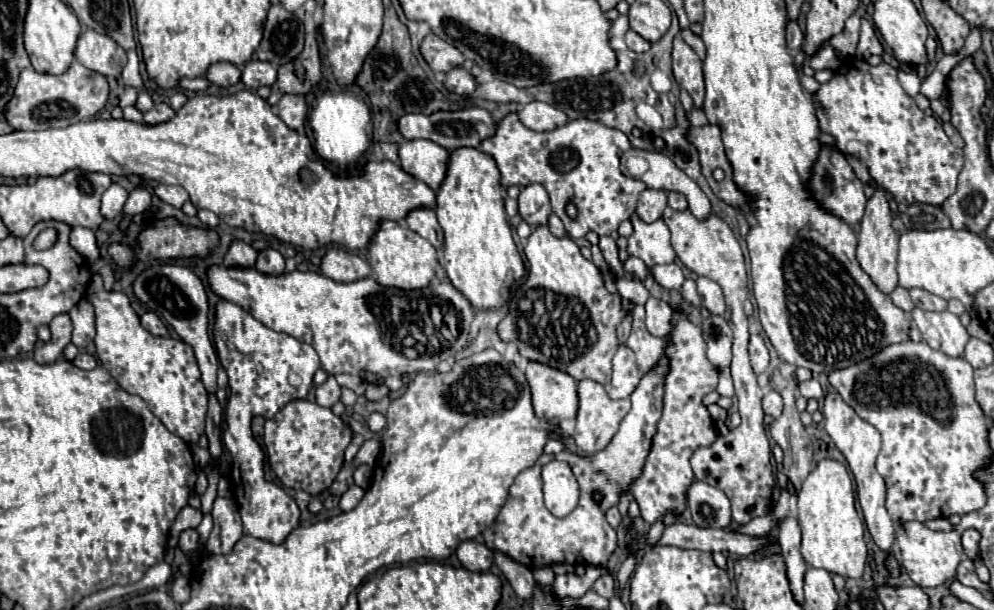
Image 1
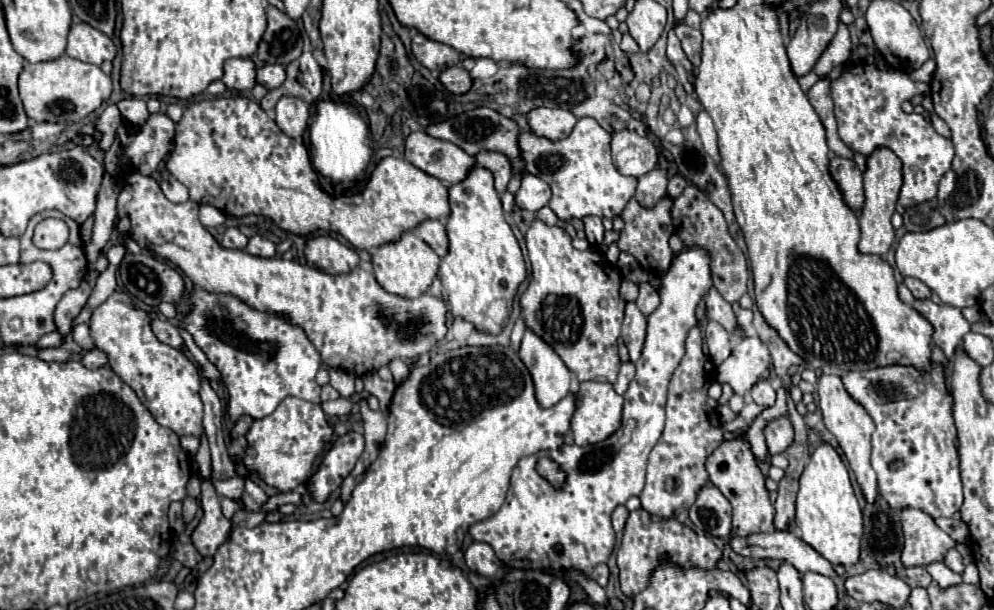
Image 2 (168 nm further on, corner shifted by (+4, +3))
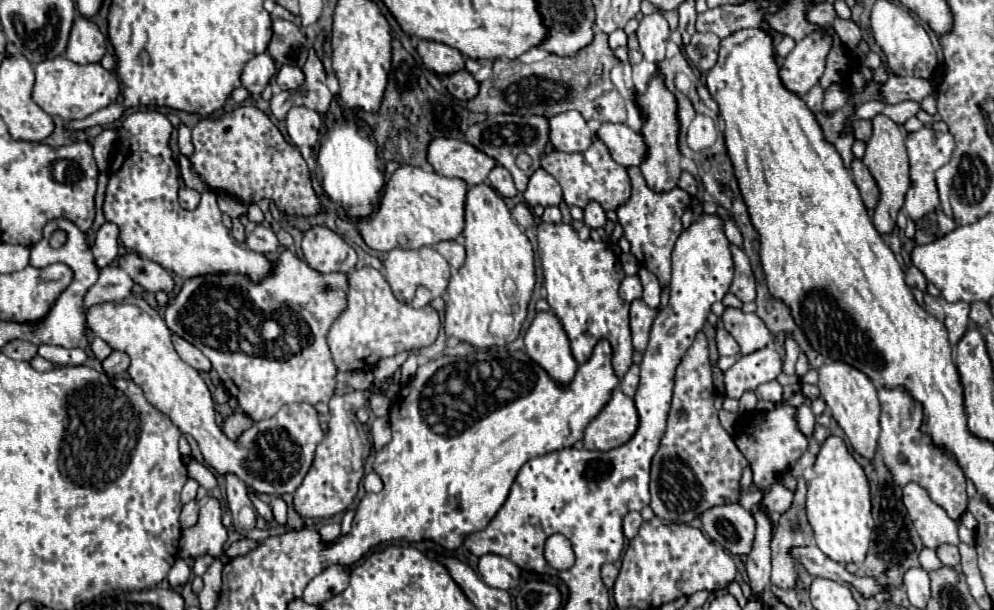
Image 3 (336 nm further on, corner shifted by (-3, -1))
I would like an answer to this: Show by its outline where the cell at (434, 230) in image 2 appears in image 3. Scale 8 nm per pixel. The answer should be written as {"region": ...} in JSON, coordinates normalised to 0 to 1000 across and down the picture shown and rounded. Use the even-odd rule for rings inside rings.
{"region":[[[448,393],[448,397],[442,397],[438,407],[456,439],[462,439],[468,426],[468,407],[462,393]]]}

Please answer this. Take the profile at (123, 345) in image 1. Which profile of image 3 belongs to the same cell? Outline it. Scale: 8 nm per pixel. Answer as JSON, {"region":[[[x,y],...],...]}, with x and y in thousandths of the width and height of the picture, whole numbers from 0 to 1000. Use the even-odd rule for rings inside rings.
{"region":[[[132,485],[126,492],[129,495],[106,495],[106,498],[92,502],[88,508],[88,531],[96,544],[96,551],[106,557],[114,574],[122,574],[132,587],[128,610],[130,610],[132,623],[144,639],[146,652],[158,672],[162,672],[166,682],[170,682],[172,692],[184,711],[190,711],[198,721],[202,741],[206,744],[206,757],[212,767],[216,767],[218,774],[238,777],[255,807],[279,810],[279,813],[295,810],[299,803],[299,797],[305,790],[307,777],[311,774],[311,764],[315,761],[319,728],[323,725],[323,718],[327,718],[327,708],[323,705],[323,695],[321,695],[319,672],[313,662],[289,662],[273,689],[257,692],[251,705],[244,708],[244,718],[240,725],[232,725],[216,692],[216,662],[214,662],[214,652],[212,652],[212,643],[210,643],[206,623],[200,616],[200,610],[196,603],[186,597],[180,587],[180,580],[176,577],[176,570],[172,564],[172,541],[166,534],[166,525],[145,490]]]}

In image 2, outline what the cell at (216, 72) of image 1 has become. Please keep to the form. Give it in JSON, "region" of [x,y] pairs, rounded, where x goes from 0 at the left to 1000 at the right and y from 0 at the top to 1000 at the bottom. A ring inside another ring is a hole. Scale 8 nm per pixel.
{"region":[[[254,95],[227,98],[223,134],[235,148],[254,148],[258,138],[258,102]]]}

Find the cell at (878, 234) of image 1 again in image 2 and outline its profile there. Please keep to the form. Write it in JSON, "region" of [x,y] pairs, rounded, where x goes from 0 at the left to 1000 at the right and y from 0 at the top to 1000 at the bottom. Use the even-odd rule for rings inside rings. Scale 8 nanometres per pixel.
{"region":[[[881,243],[871,259],[871,279],[869,279],[869,311],[871,311],[871,334],[865,348],[865,377],[867,393],[863,400],[863,410],[869,416],[891,416],[893,407],[899,397],[899,374],[895,367],[895,357],[901,344],[903,315],[907,305],[907,266],[895,243]]]}

